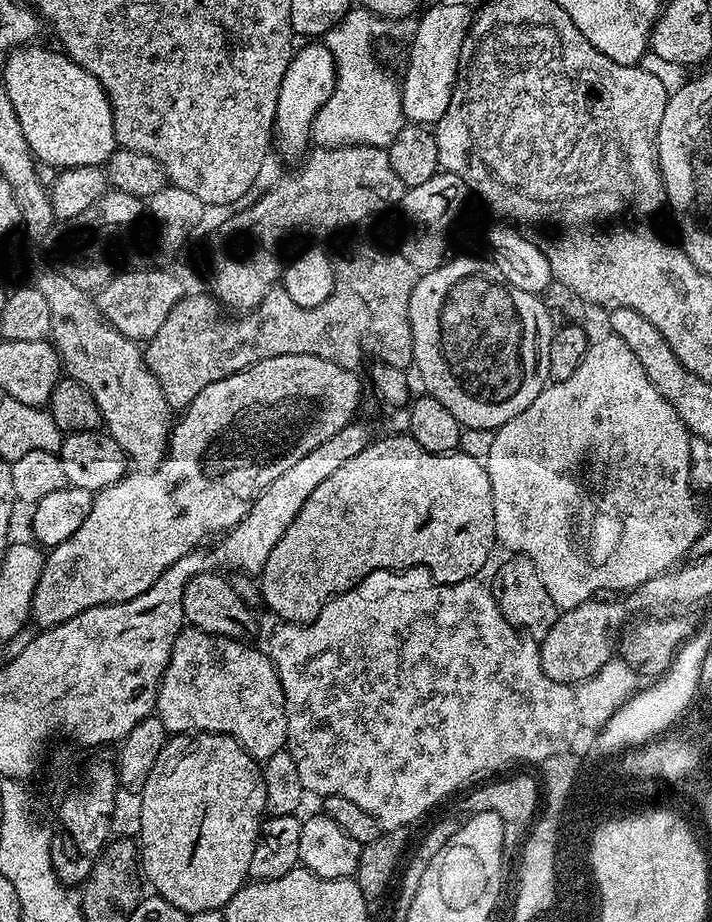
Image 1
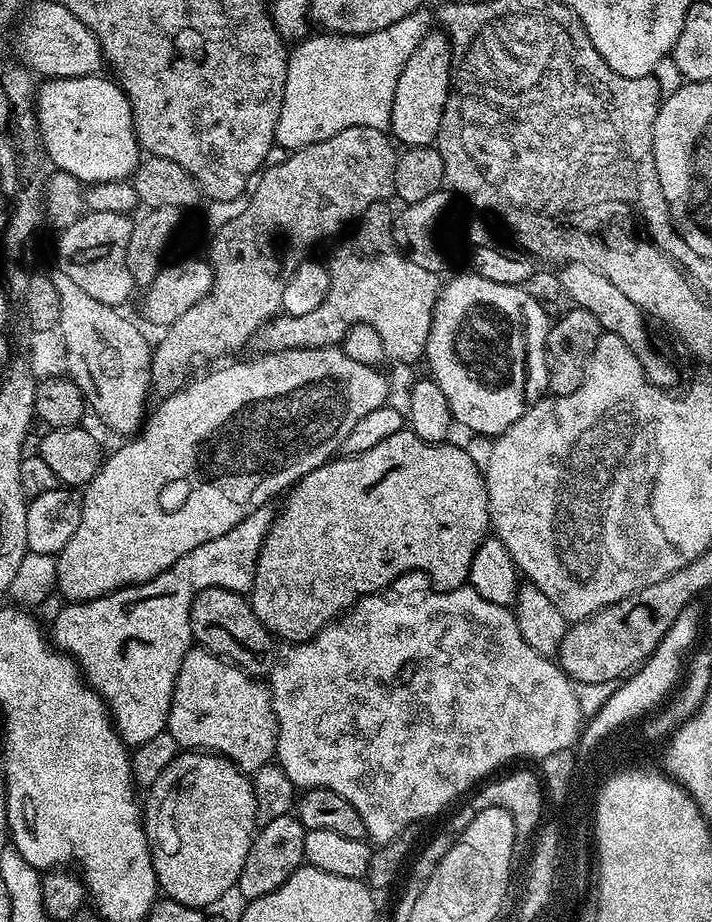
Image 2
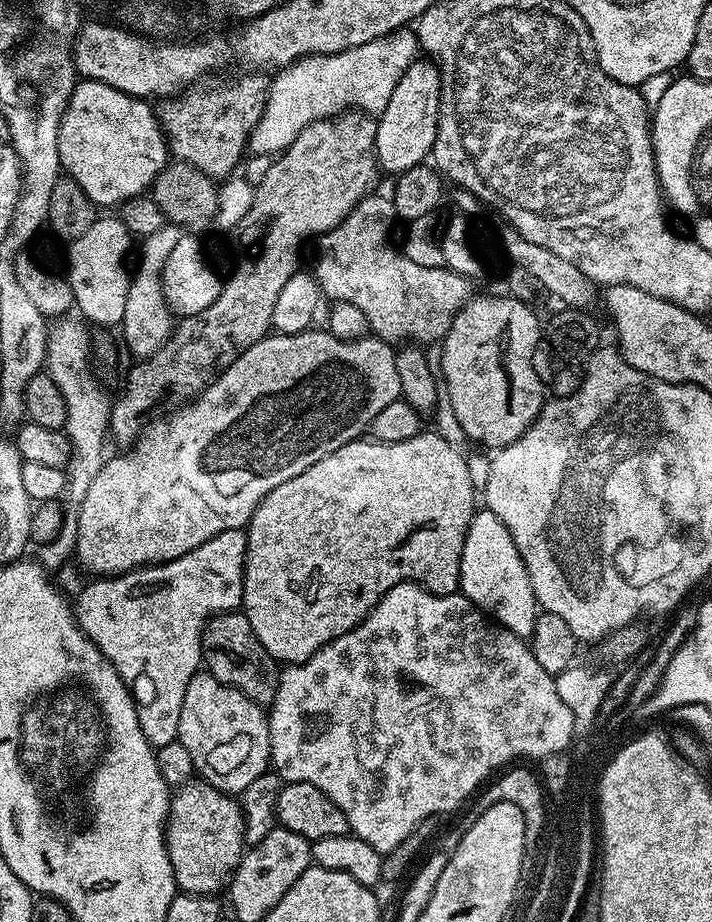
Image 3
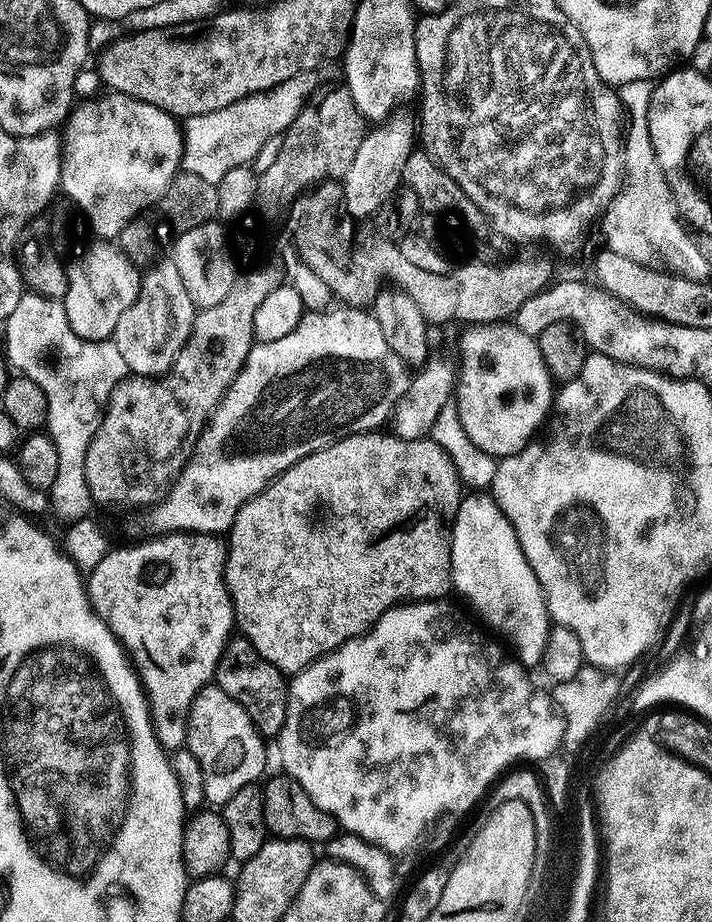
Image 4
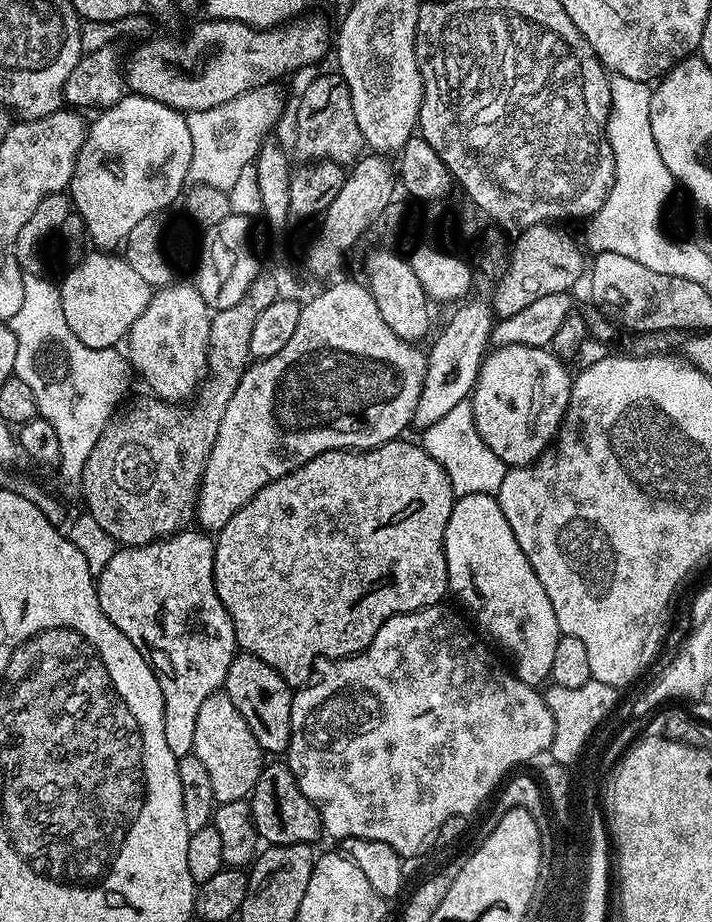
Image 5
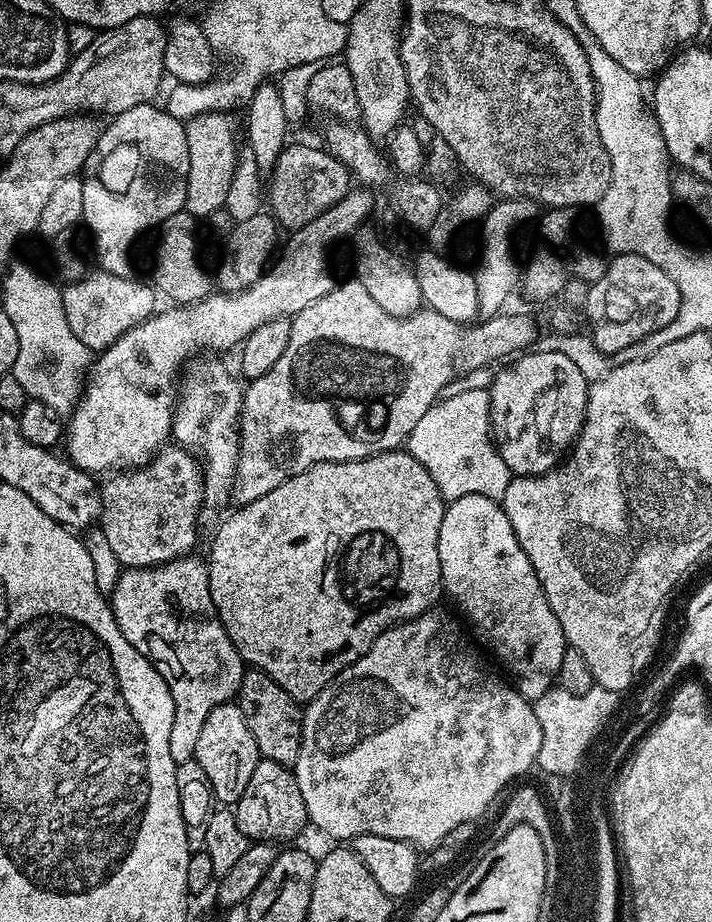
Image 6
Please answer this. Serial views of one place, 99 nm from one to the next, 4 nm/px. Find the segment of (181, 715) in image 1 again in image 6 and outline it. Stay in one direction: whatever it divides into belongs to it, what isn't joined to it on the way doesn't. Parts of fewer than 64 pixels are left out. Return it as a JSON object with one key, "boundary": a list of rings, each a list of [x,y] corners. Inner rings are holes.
{"boundary":[[[229,702],[222,706],[214,706],[214,710],[210,710],[198,737],[194,759],[198,766],[202,766],[202,771],[212,787],[213,797],[221,805],[232,806],[238,798],[242,798],[242,790],[246,790],[250,777],[254,775],[254,766],[258,766],[262,757],[254,742],[254,734],[250,734],[246,726],[246,718],[239,703]]]}

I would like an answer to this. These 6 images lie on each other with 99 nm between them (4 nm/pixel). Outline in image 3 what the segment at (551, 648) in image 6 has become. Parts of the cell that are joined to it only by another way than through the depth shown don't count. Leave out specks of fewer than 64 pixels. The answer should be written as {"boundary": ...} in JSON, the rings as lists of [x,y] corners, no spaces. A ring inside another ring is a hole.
{"boundary":[[[487,510],[473,514],[462,546],[459,591],[501,628],[509,628],[521,638],[531,637],[538,615],[536,595],[530,586],[522,554],[518,554],[518,546],[514,546],[514,538],[510,538],[510,530],[502,526],[498,514]]]}

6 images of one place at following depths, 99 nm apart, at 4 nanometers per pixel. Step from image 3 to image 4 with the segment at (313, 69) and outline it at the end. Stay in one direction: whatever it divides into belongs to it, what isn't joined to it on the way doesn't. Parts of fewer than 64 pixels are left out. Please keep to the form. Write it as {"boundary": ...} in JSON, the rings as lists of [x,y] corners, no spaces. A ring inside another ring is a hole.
{"boundary":[[[307,73],[296,75],[270,90],[247,95],[222,110],[185,117],[182,124],[184,148],[181,171],[194,173],[218,185],[226,172],[236,167],[248,166],[262,146],[281,137],[293,124],[297,114],[309,103],[308,96],[314,86],[311,80]]]}

